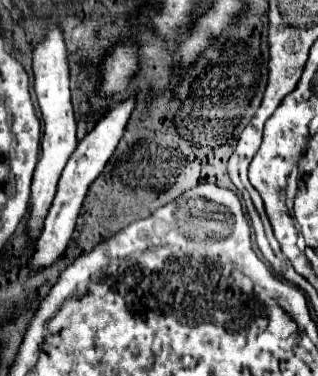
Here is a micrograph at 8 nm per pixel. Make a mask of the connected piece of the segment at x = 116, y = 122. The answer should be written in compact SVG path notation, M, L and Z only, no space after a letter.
M126 100L124 104L116 106L114 110L110 110L96 126L94 130L90 130L84 140L78 142L76 150L72 152L68 164L64 166L62 170L62 176L60 176L60 182L58 182L58 190L56 190L56 196L54 196L54 202L52 202L52 208L48 212L48 218L46 218L46 224L44 224L44 232L42 236L38 238L36 242L36 250L28 262L28 266L32 270L44 270L44 268L50 268L62 254L64 250L68 248L68 242L72 238L72 232L74 232L74 226L76 226L76 216L78 216L78 210L82 206L82 200L84 200L84 194L88 190L88 186L96 180L96 176L104 170L108 158L112 156L118 140L122 138L122 132L124 132L124 126L130 118L130 112L134 108L134 100Z

